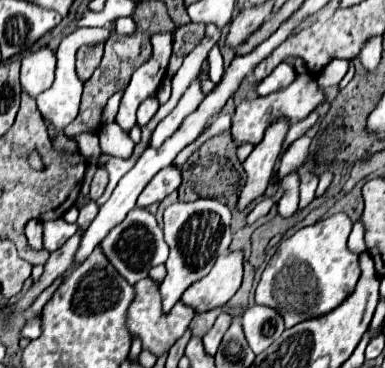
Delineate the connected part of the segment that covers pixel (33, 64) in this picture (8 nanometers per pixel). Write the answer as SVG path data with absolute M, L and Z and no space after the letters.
M42 48L22 60L22 88L28 92L28 96L36 98L44 90L50 88L54 82L54 66L56 66L56 56L50 48Z

